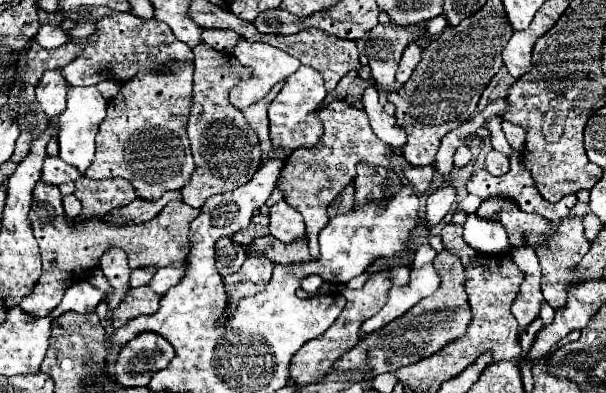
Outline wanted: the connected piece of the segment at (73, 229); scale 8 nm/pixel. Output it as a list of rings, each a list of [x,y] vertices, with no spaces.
[[[43,184],[35,186],[29,219],[33,236],[39,242],[41,248],[41,260],[43,260],[43,272],[41,278],[35,282],[33,290],[23,296],[21,308],[31,316],[47,316],[53,308],[59,306],[65,290],[81,280],[87,280],[97,266],[101,256],[109,248],[121,248],[127,252],[129,268],[181,268],[185,266],[185,256],[189,248],[189,224],[199,214],[199,210],[183,204],[183,202],[171,202],[167,204],[153,220],[147,220],[143,224],[113,224],[107,222],[105,216],[91,216],[81,220],[81,216],[73,218],[73,222],[67,222],[63,204],[61,204],[61,192],[57,186]]]

